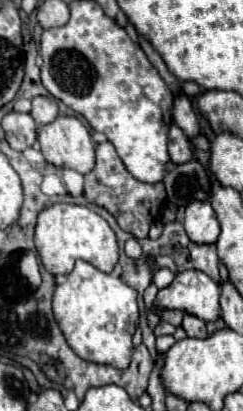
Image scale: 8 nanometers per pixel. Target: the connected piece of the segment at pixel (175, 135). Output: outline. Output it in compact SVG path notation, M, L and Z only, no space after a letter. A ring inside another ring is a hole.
M175 125L169 129L169 155L171 155L171 161L175 165L187 163L191 159L189 137L179 127L175 127Z

